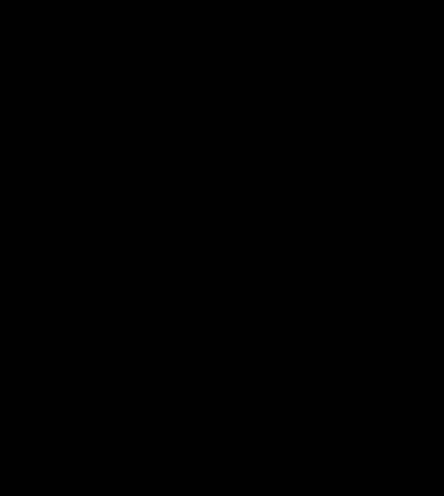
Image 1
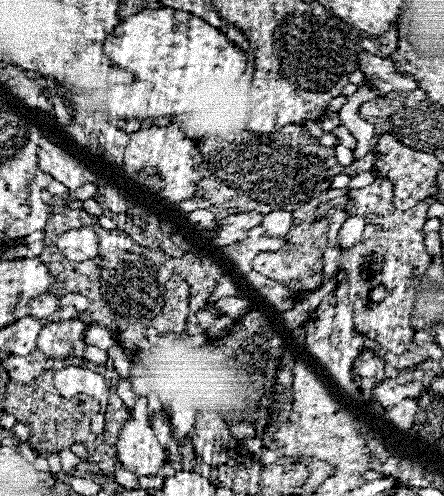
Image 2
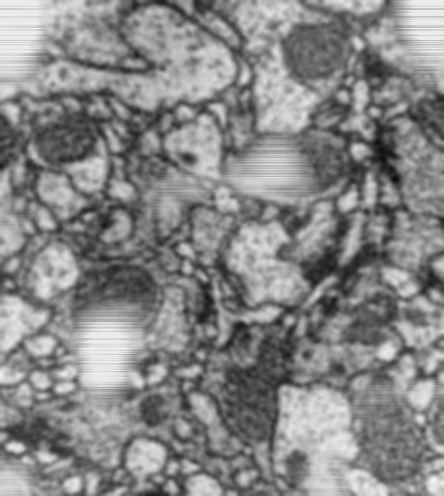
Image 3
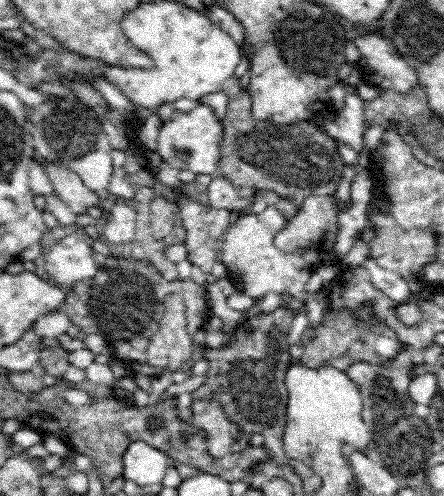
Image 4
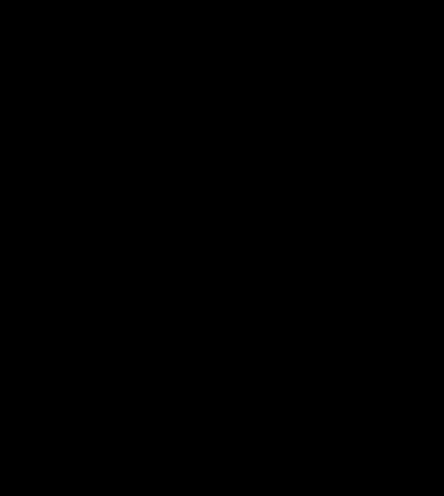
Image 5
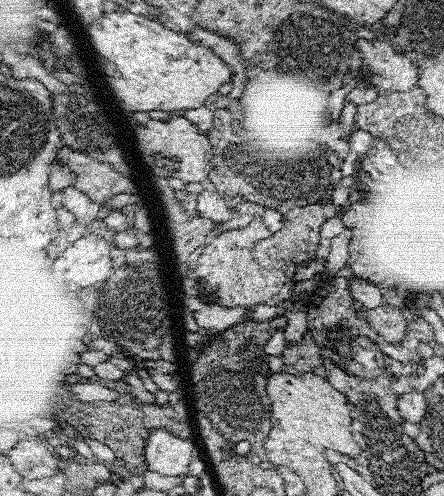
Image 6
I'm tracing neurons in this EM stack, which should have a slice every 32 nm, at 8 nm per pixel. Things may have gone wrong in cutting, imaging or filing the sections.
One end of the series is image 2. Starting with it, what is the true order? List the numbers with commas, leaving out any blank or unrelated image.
2, 6, 4, 3

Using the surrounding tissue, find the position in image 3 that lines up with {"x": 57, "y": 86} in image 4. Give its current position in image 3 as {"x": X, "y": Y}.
{"x": 62, "y": 95}

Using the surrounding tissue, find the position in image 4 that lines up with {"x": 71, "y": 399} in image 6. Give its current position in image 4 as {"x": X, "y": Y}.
{"x": 58, "y": 407}

